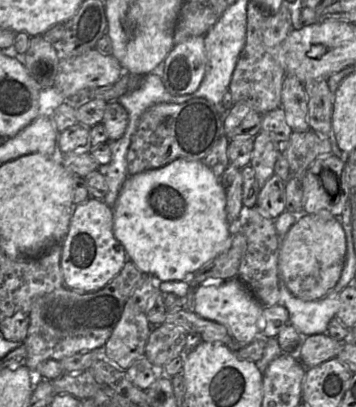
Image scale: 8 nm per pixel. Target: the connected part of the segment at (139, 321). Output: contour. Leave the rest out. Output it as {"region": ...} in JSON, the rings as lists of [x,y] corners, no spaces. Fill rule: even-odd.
{"region":[[[127,300],[121,317],[102,348],[102,356],[126,370],[134,361],[145,356],[146,343],[153,326],[146,313]]]}

